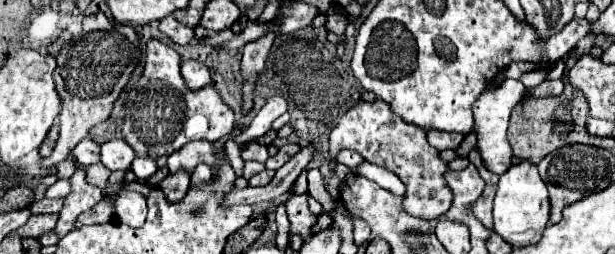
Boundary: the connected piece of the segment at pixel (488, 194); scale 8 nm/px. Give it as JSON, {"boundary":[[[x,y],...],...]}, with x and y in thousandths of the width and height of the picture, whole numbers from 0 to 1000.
{"boundary":[[[789,724],[789,748],[782,764],[782,780],[772,795],[769,811],[769,843],[795,898],[802,906],[802,858],[798,858],[798,803],[802,803],[802,780],[805,780],[805,748],[808,732],[805,724]]]}

